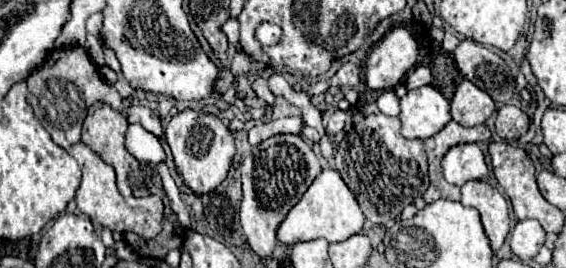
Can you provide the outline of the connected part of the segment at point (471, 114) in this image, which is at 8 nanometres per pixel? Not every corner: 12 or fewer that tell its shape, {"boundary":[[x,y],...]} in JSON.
{"boundary":[[465,79],[451,99],[451,117],[465,127],[481,125],[493,99]]}

